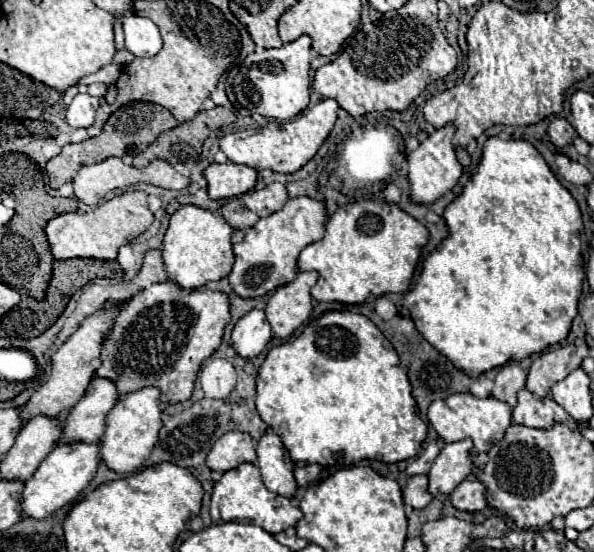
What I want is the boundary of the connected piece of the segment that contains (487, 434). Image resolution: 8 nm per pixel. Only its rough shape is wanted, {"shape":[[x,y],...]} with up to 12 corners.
{"shape":[[454,393],[426,417],[446,443],[472,439],[490,451],[512,423],[494,397]]}

